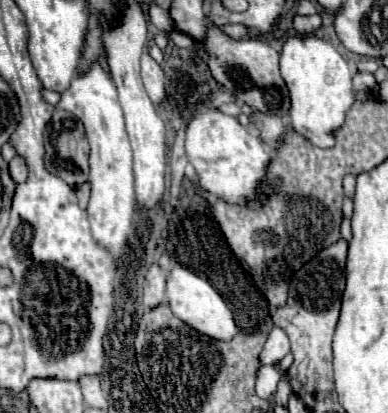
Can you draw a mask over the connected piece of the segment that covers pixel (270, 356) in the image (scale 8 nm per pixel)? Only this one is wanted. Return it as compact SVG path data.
M273 328L265 346L263 346L259 360L261 360L261 364L277 364L287 352L289 352L287 334L281 328Z

